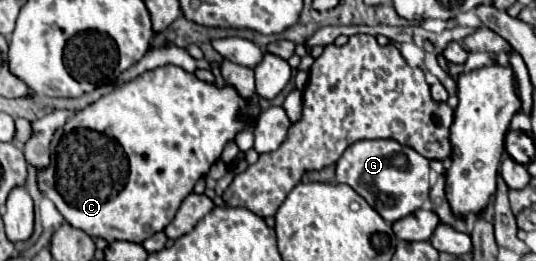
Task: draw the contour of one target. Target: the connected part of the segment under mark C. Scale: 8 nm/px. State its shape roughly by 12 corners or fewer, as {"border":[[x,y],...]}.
{"border":[[162,65],[56,129],[36,181],[142,243],[262,109]]}

